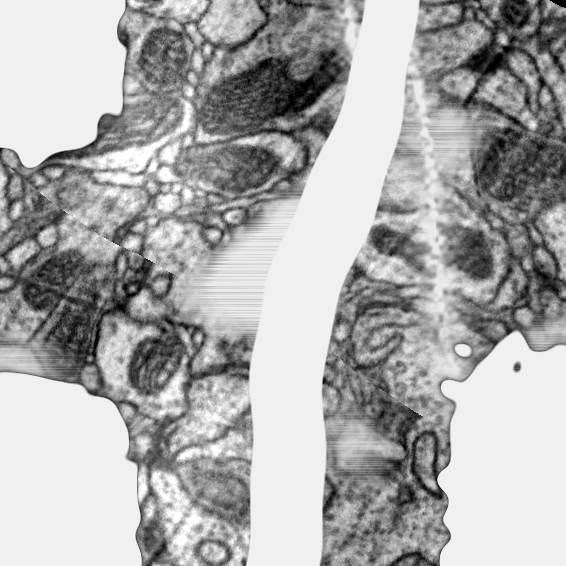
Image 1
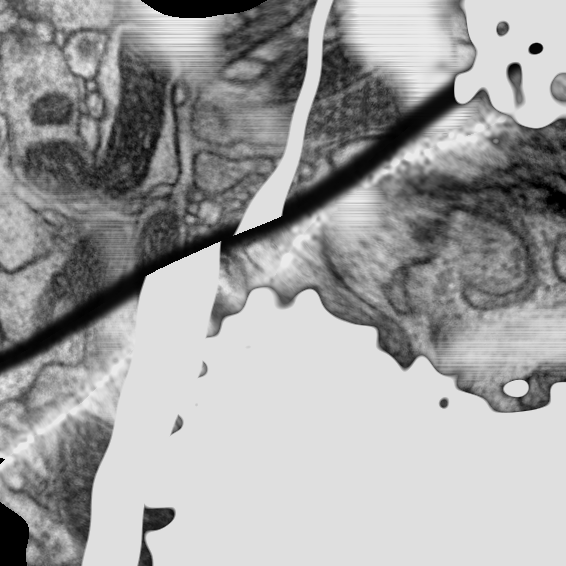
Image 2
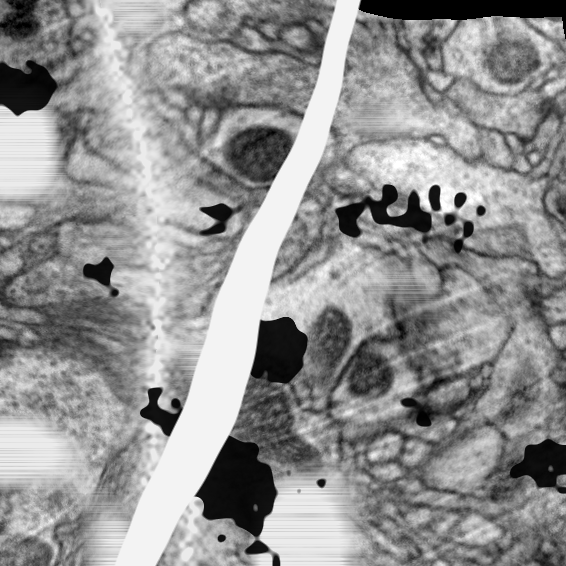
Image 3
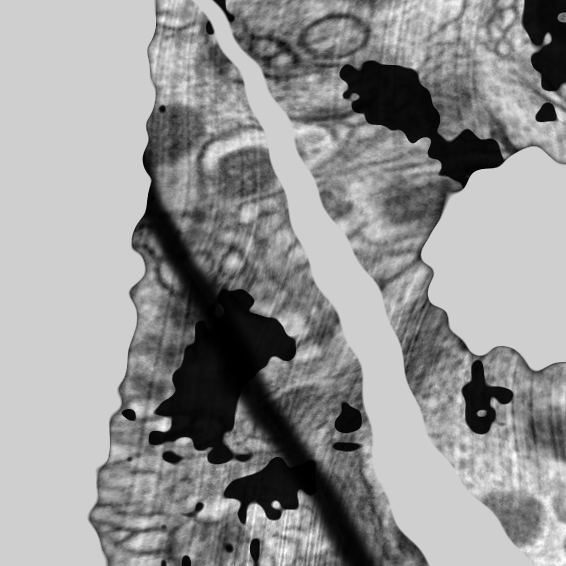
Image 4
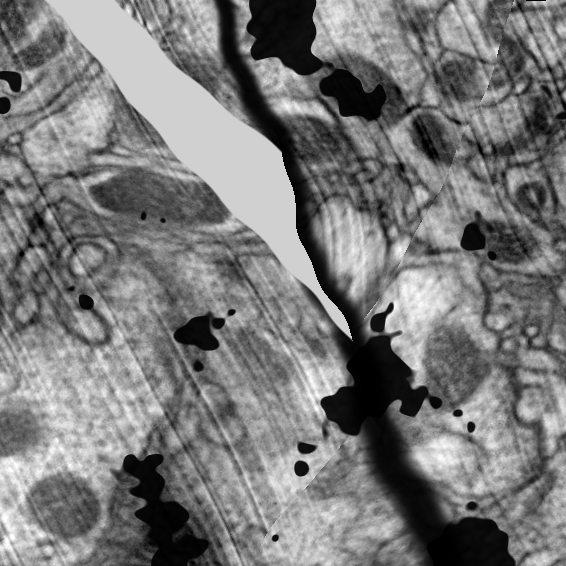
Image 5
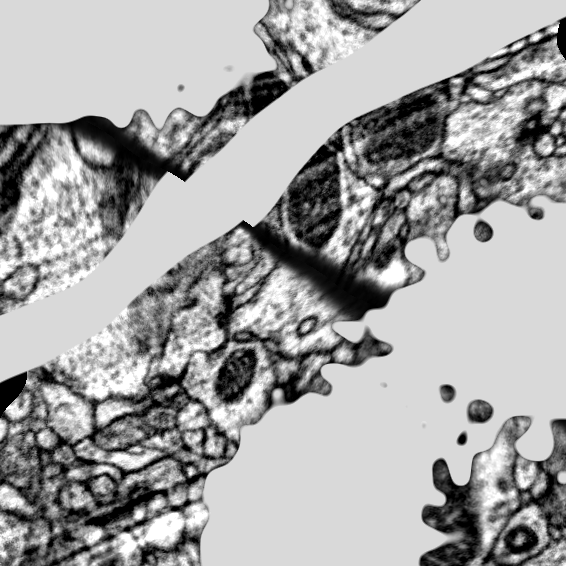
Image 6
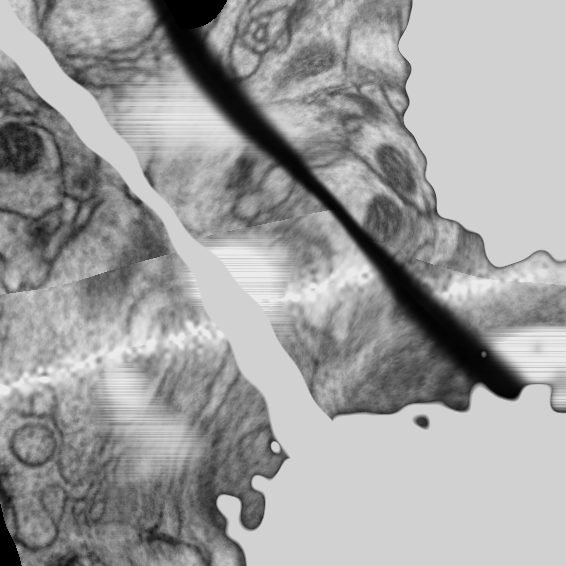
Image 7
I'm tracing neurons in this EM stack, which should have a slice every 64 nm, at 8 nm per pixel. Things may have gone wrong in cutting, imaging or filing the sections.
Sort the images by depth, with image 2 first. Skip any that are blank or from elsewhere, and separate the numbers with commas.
2, 1, 6, 5, 4, 7, 3

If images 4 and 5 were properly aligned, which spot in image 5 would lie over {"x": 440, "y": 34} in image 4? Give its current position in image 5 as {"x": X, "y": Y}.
{"x": 185, "y": 26}

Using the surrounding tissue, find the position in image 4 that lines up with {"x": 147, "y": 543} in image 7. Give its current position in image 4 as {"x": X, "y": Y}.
{"x": 502, "y": 120}

